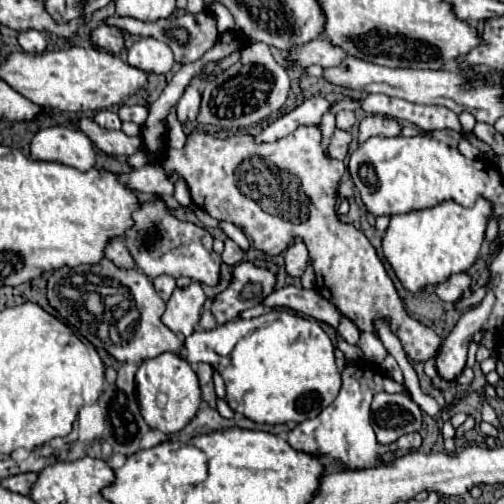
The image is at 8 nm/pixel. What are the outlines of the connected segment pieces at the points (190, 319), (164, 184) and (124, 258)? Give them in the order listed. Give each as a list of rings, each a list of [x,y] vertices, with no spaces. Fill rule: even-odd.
[[[192,282],[186,288],[176,288],[172,298],[166,302],[166,312],[162,322],[176,334],[190,336],[200,322],[202,306],[206,302],[206,294],[198,282]]]
[[[146,166],[146,168],[138,168],[130,174],[120,174],[122,182],[126,182],[126,186],[136,188],[138,192],[154,192],[154,194],[172,194],[174,192],[174,184],[166,178],[166,174],[162,174],[160,166]]]
[[[114,238],[110,246],[106,246],[106,258],[112,260],[118,268],[136,268],[136,262],[120,238]]]

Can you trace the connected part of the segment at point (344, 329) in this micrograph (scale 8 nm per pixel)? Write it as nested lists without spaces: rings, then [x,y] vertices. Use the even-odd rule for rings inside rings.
[[[342,318],[340,326],[338,326],[338,332],[348,344],[358,344],[358,340],[360,340],[360,330],[354,326],[354,322],[350,322],[346,318]]]

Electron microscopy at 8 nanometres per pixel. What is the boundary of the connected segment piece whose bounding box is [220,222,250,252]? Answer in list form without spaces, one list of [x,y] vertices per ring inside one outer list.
[[[220,222],[220,228],[222,228],[222,232],[226,232],[226,236],[228,236],[230,240],[234,240],[244,252],[250,250],[250,240],[244,236],[244,232],[242,232],[238,226],[234,226],[234,224],[230,224],[230,222]]]

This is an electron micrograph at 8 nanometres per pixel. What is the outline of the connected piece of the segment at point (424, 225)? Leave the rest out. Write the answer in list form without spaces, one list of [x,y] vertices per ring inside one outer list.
[[[478,198],[472,208],[464,208],[454,200],[444,200],[434,208],[396,214],[382,240],[384,256],[406,290],[418,292],[426,286],[436,286],[452,274],[466,272],[476,262],[490,216],[492,202],[486,198]]]

